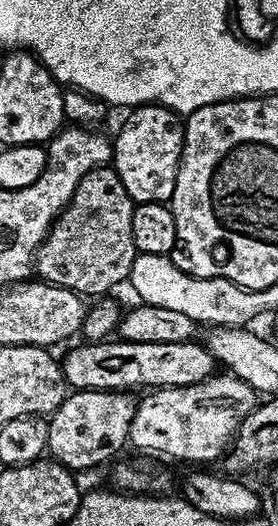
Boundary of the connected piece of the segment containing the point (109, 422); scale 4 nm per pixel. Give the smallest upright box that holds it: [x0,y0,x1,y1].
[47,390,138,473]

